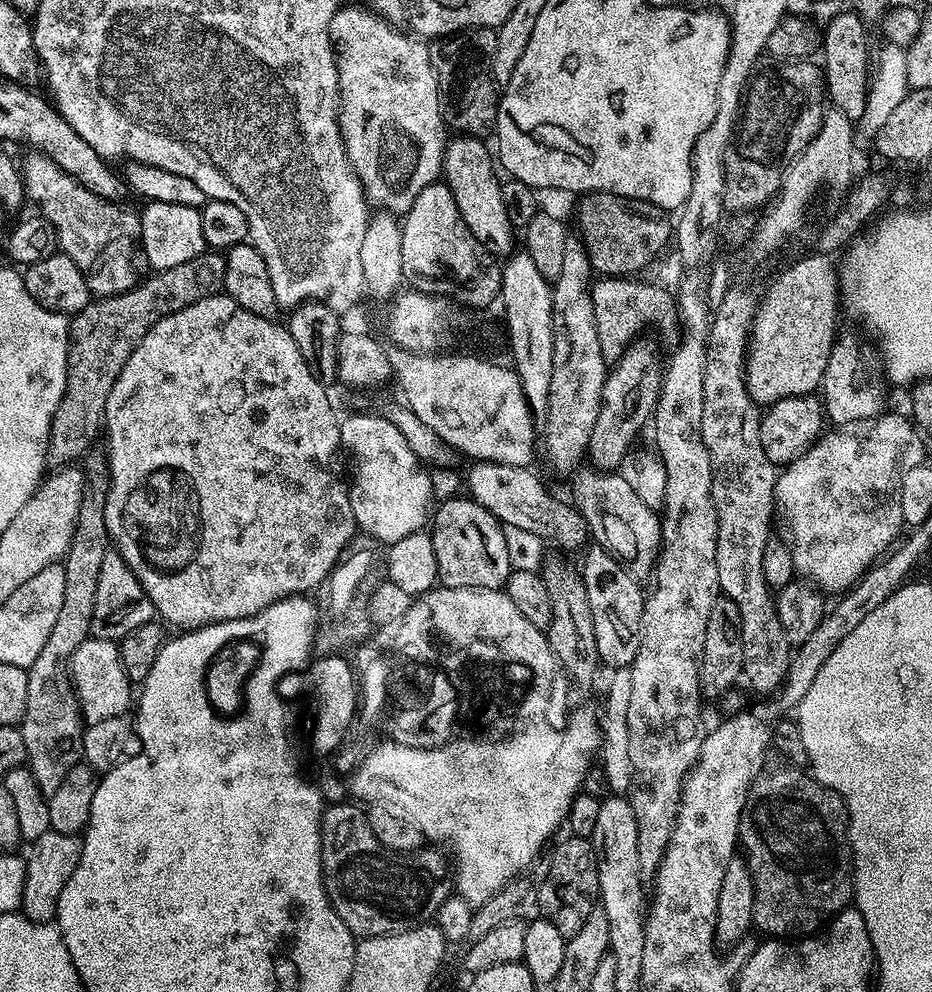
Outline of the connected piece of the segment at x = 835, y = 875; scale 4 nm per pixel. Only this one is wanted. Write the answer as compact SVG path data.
M789 762L780 763L765 763L763 770L754 778L744 803L744 814L740 817L738 840L754 882L753 925L757 929L760 927L768 938L804 938L849 907L853 899L848 817L844 800L833 788L821 784L803 767Z

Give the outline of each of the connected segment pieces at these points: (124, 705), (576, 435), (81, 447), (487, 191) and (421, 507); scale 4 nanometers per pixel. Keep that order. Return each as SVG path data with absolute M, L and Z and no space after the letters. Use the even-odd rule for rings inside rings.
M89 638L82 642L74 650L70 661L70 680L80 701L83 719L88 724L102 722L102 718L123 715L129 711L130 705L133 703L134 688L120 661L120 649L117 641ZM131 687L133 688L133 692ZM128 703L130 703L129 708Z
M579 235L566 238L562 271L551 285L552 350L554 364L550 370L548 415L544 424L544 456L560 476L571 477L585 463L590 430L598 422L606 362L598 346L598 326L594 318L592 285L594 269Z
M205 250L199 252L188 262L180 266L161 268L151 273L149 280L141 279L129 292L120 292L117 296L105 296L93 299L83 310L71 317L68 326L68 369L66 370L66 390L56 403L52 421L48 426L46 441L46 460L52 466L68 466L79 461L97 439L96 431L101 431L102 417L106 398L110 398L110 390L114 390L114 382L122 374L130 354L142 342L142 338L164 316L182 310L204 296L215 296L224 287L224 258L219 251Z
M457 135L452 139L447 141L444 149L443 183L448 185L450 194L454 194L454 202L458 202L458 214L462 214L462 222L466 222L470 234L482 242L491 256L507 258L514 252L514 229L506 214L506 205L502 203L502 180L496 177L498 168L494 163L493 149L491 152L483 139L474 136Z
M360 410L355 414L356 416L343 417L340 420L340 443L343 451L348 451L348 456L352 459L352 480L350 476L350 483L348 484L348 497L350 498L350 510L354 510L354 518L356 519L357 529L361 533L365 532L368 536L373 536L376 540L381 540L384 546L398 542L398 538L406 538L406 534L414 534L421 531L429 523L430 508L428 512L428 503L433 503L434 497L432 492L431 478L429 476L429 469L425 467L422 461L415 456L414 451L406 444L406 439L403 438L401 430L394 426L393 422L388 422L384 416L373 414L368 410Z

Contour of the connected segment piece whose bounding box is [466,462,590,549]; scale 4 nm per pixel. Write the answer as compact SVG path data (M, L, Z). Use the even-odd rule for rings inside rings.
M476 462L471 466L473 468L469 470L468 476L466 472L466 488L472 491L469 492L471 499L482 505L502 524L532 531L541 538L552 539L554 543L561 544L564 548L583 549L589 543L588 523L584 521L575 504L567 499L564 501L551 496L544 489L543 482L530 469L520 464L495 462Z

